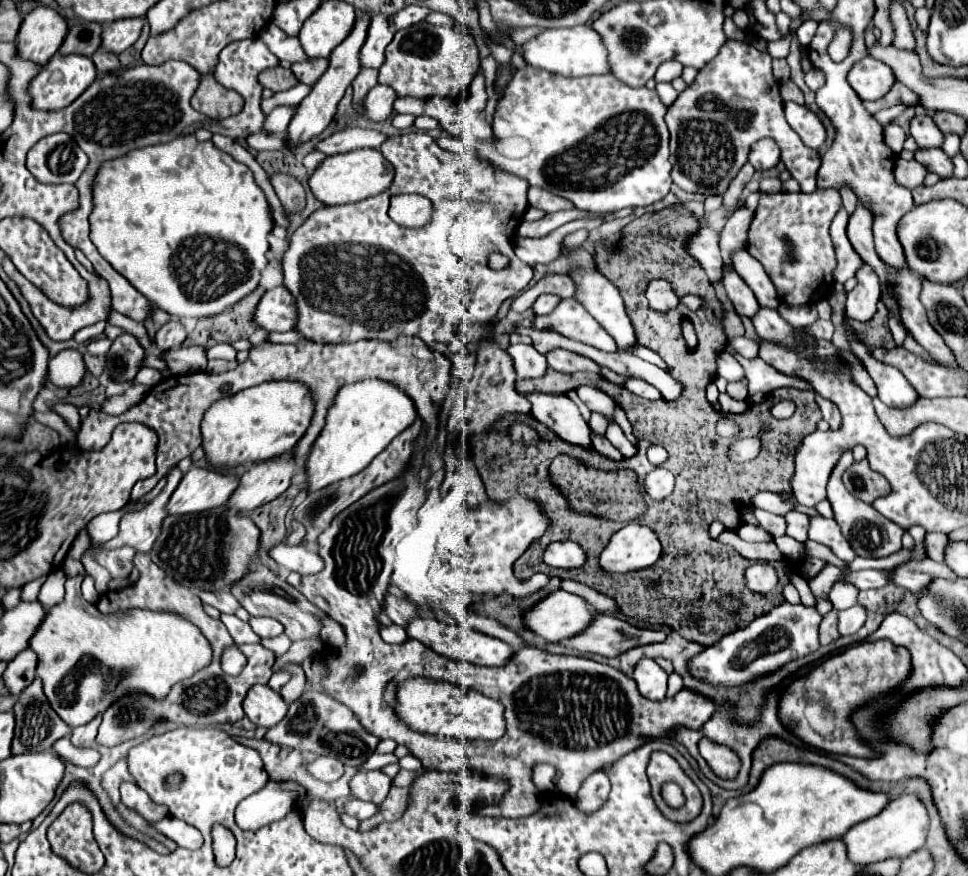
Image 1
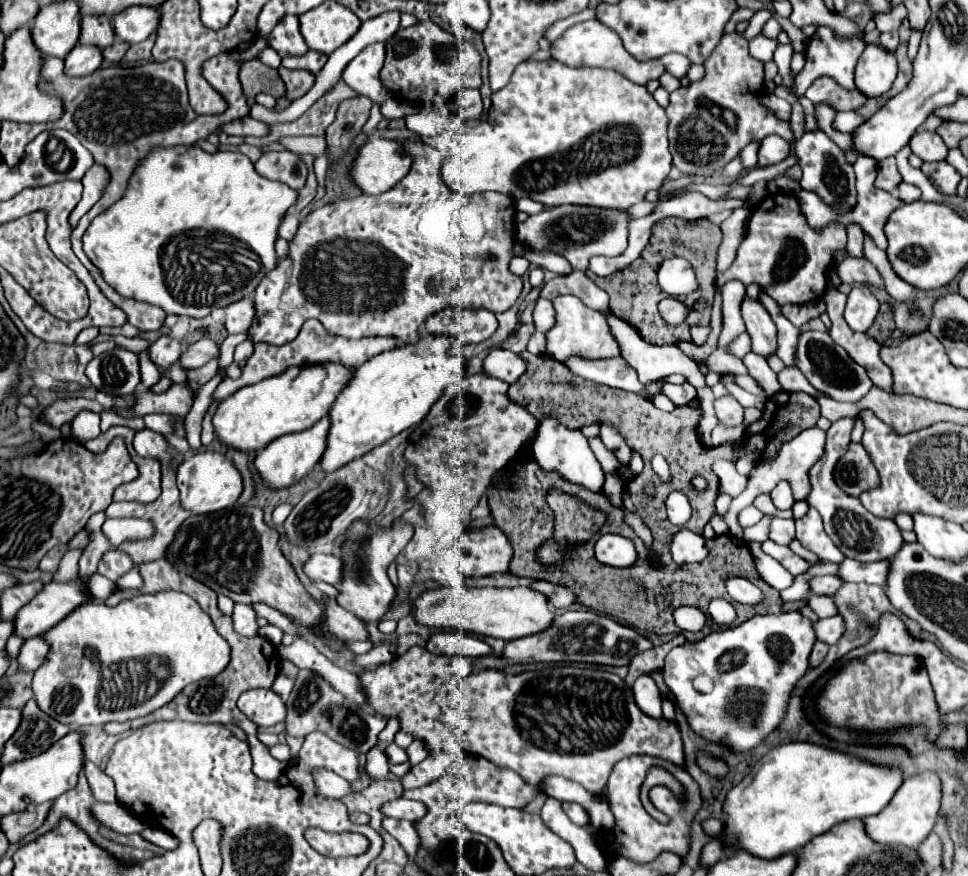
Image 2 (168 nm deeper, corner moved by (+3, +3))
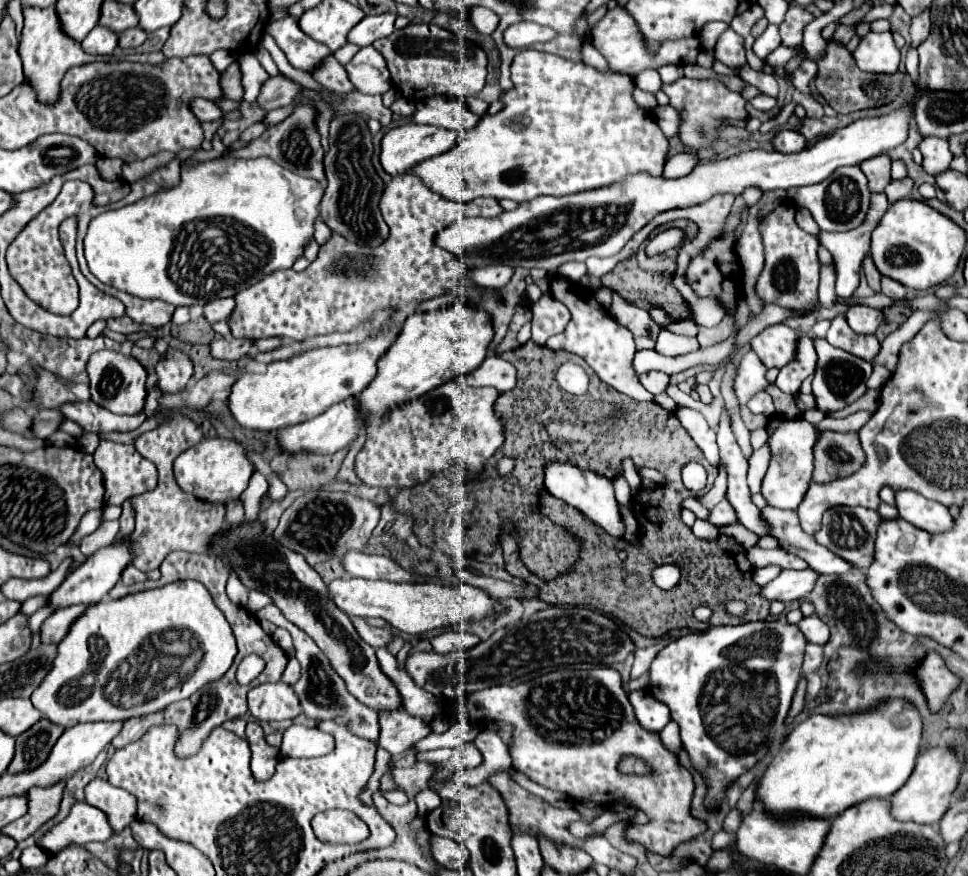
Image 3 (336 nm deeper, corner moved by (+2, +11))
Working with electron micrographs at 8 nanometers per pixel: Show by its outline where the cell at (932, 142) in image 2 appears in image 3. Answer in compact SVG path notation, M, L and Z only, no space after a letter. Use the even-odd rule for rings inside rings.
M926 137L920 141L920 151L924 155L922 167L928 175L936 177L944 171L950 169L950 161L952 161L952 151L948 149L948 141L940 141L936 137Z

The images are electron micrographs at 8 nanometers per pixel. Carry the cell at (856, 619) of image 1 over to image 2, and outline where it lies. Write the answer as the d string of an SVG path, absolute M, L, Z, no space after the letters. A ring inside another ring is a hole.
M841 615L819 619L815 623L815 633L817 633L819 641L835 645L835 641L839 641L839 637L845 633L845 621Z

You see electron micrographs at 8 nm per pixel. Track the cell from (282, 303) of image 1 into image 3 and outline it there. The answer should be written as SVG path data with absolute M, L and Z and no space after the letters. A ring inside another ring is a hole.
M216 299L204 305L204 319L208 323L216 323L216 321L224 321L228 319L228 313L232 313L232 299Z

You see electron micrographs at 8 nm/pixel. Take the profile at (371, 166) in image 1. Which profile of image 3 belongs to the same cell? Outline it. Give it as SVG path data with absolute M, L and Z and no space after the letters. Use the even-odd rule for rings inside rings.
M408 123L408 125L402 125L402 127L394 127L382 139L380 163L394 177L394 175L406 173L410 169L410 165L418 165L424 159L430 159L430 157L440 155L440 153L446 153L448 149L452 149L452 145L456 145L458 139L460 139L458 131L442 129L442 127L434 127L434 125Z

